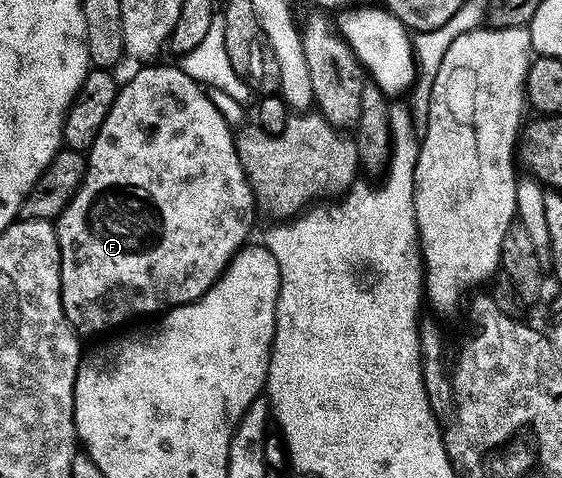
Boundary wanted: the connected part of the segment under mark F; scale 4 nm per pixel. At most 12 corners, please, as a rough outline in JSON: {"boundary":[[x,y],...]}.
{"boundary":[[121,86],[55,220],[81,336],[192,303],[249,242],[233,130]]}

